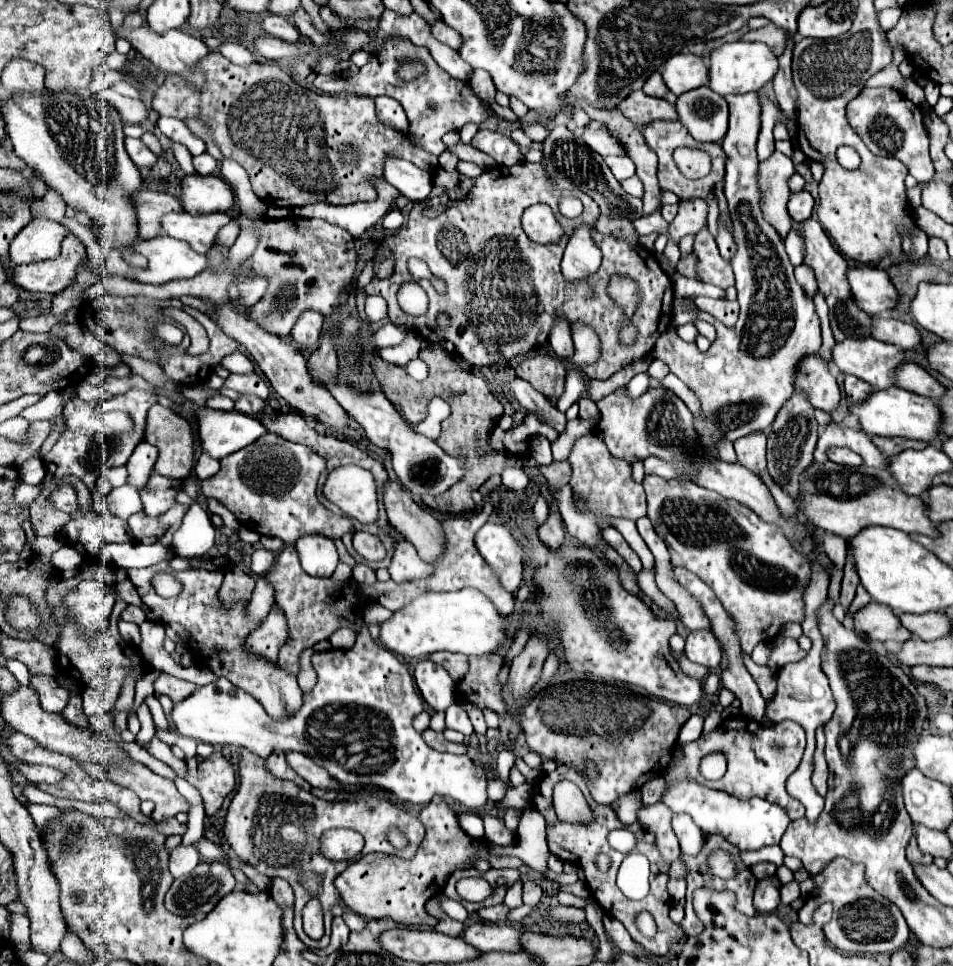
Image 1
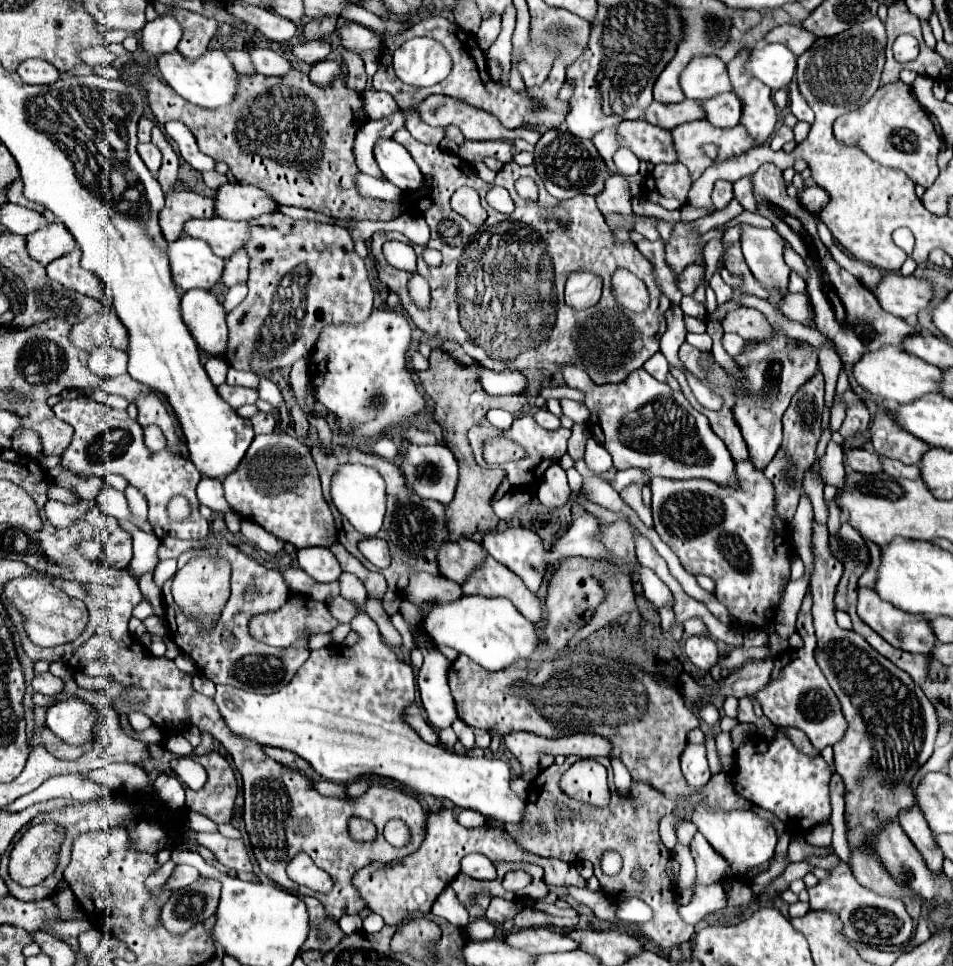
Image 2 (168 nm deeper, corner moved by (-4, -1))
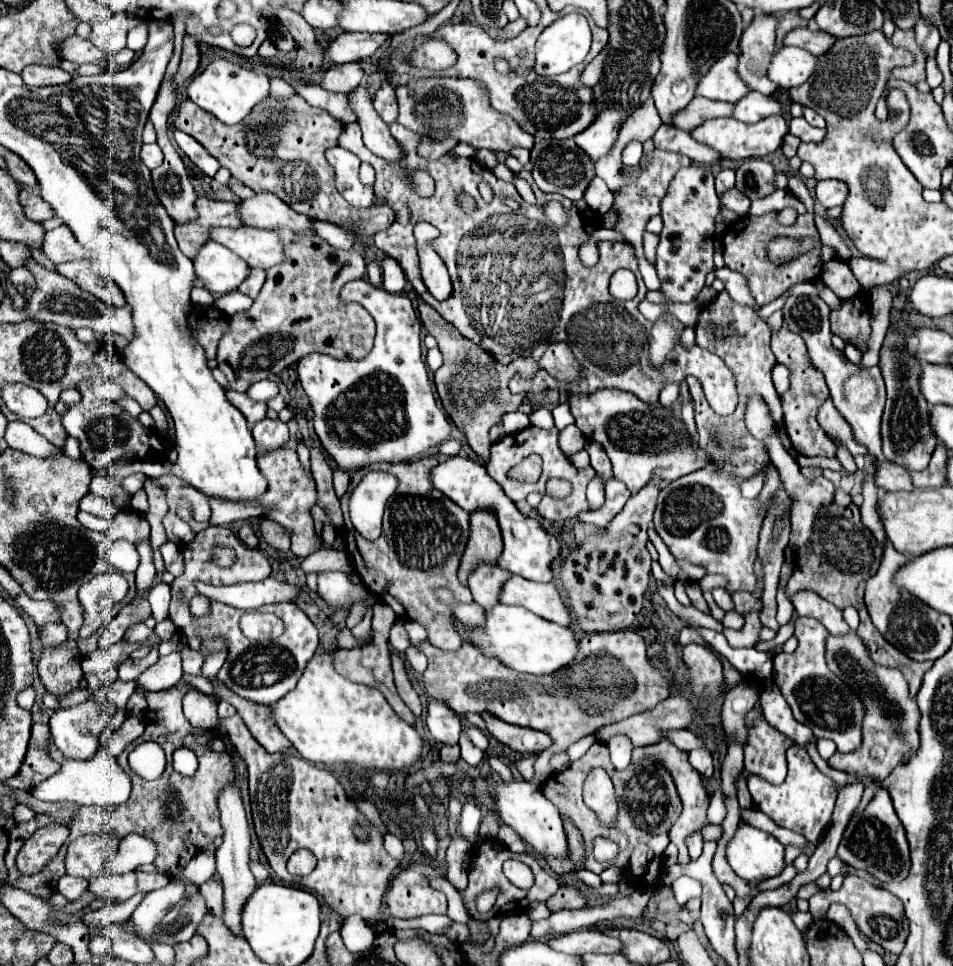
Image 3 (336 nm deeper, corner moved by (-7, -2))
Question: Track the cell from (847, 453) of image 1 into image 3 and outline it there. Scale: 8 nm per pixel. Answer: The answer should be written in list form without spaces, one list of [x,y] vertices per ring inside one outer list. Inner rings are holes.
[[[882,463],[876,467],[876,483],[886,491],[912,491],[912,479],[908,469],[896,463]]]

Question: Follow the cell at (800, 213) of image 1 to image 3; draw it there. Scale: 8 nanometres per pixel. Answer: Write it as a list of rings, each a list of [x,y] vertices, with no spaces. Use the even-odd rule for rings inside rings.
[[[826,179],[826,181],[818,181],[816,185],[816,197],[824,207],[836,207],[836,205],[844,205],[848,195],[848,187],[846,183],[838,181],[838,179]]]

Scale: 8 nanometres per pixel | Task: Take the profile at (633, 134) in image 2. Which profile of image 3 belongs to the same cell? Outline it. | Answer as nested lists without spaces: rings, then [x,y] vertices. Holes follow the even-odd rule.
[[[660,125],[660,129],[654,133],[652,139],[658,149],[682,153],[700,165],[714,165],[722,159],[722,155],[718,155],[712,147],[706,147],[704,143],[698,143],[696,139],[692,139],[688,131],[682,131],[670,125]]]

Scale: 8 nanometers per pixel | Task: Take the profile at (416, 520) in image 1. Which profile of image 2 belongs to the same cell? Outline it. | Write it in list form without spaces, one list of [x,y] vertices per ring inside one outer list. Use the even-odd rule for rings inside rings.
[[[471,538],[447,540],[439,548],[439,570],[445,578],[455,580],[457,584],[465,582],[465,578],[479,566],[479,560],[485,556],[483,546]]]

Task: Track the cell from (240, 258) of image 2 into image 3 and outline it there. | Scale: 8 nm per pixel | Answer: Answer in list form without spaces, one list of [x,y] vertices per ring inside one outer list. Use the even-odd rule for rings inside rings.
[[[252,269],[252,273],[250,273],[250,277],[238,287],[240,289],[240,293],[244,293],[244,295],[250,295],[252,299],[260,293],[260,289],[262,289],[262,285],[264,285],[264,277],[266,277],[266,273],[262,271],[262,269]]]

